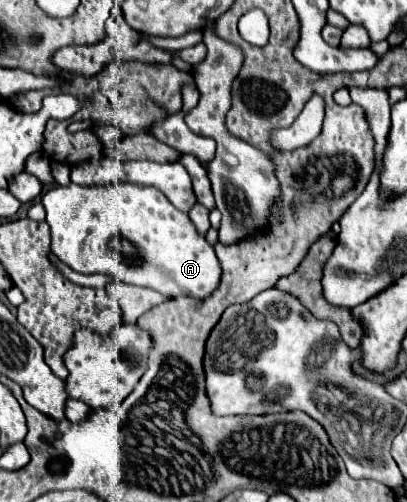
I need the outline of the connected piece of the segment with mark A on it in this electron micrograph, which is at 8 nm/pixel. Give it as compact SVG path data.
M70 183L66 187L52 187L42 197L46 209L46 221L52 229L52 253L58 255L66 265L80 273L106 273L130 285L154 289L166 297L210 297L222 275L220 261L214 247L204 235L196 231L188 213L178 211L162 191L156 187L142 187L130 183L110 183L102 187L82 187Z

